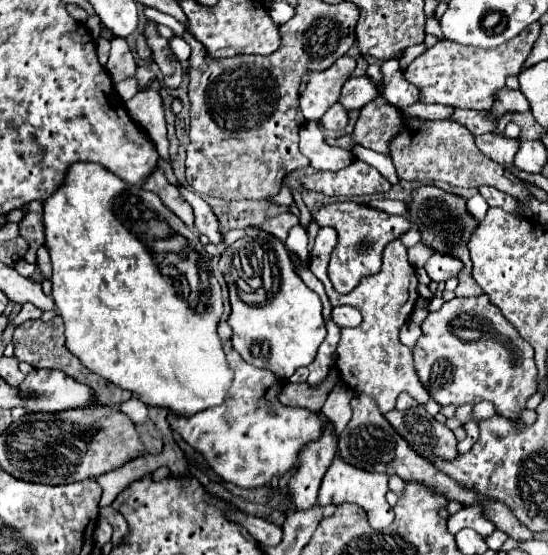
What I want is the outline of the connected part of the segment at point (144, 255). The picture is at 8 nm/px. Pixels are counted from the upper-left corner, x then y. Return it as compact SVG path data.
M74 163L58 191L44 201L42 225L44 247L52 261L52 299L66 325L66 345L90 371L136 393L146 405L166 407L186 417L224 401L232 383L232 371L216 333L222 315L220 285L210 277L210 287L206 285L204 291L184 293L182 287L176 287L176 277L162 275L160 263L142 237L152 235L150 239L154 239L154 235L178 233L191 244L198 244L199 238L156 193L128 185L114 173L106 173L102 165Z

